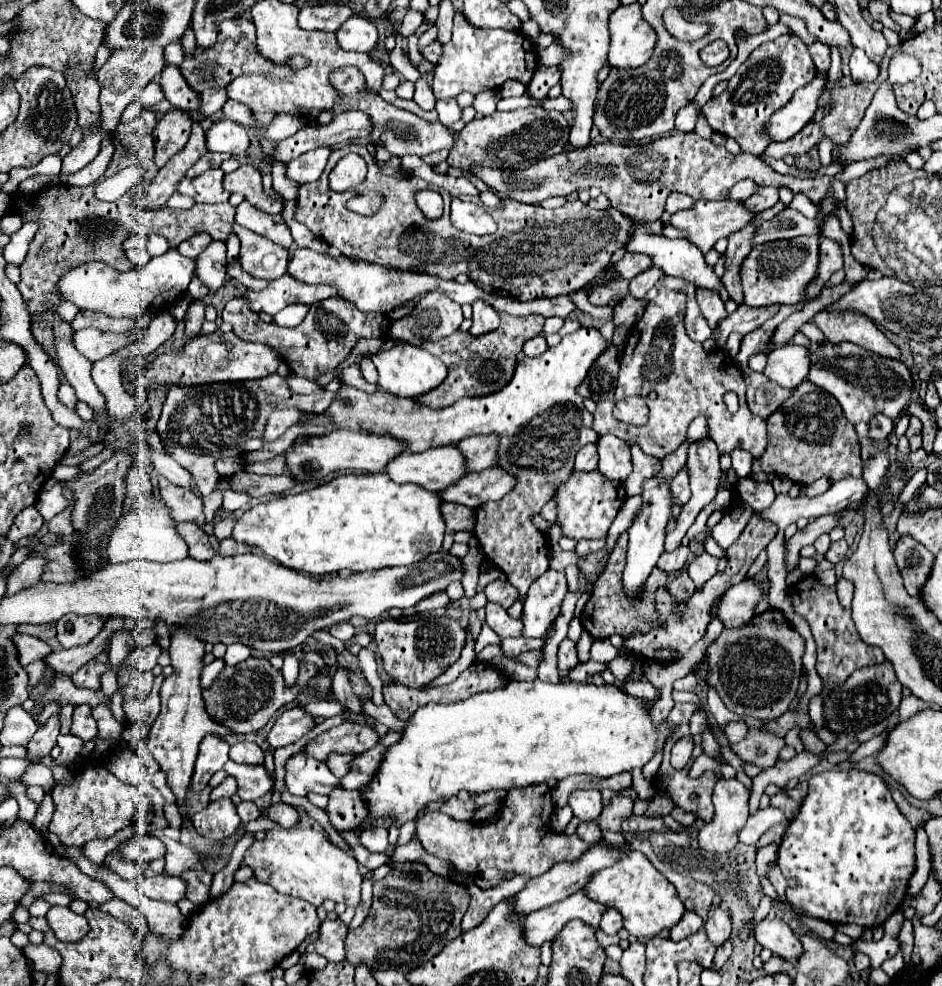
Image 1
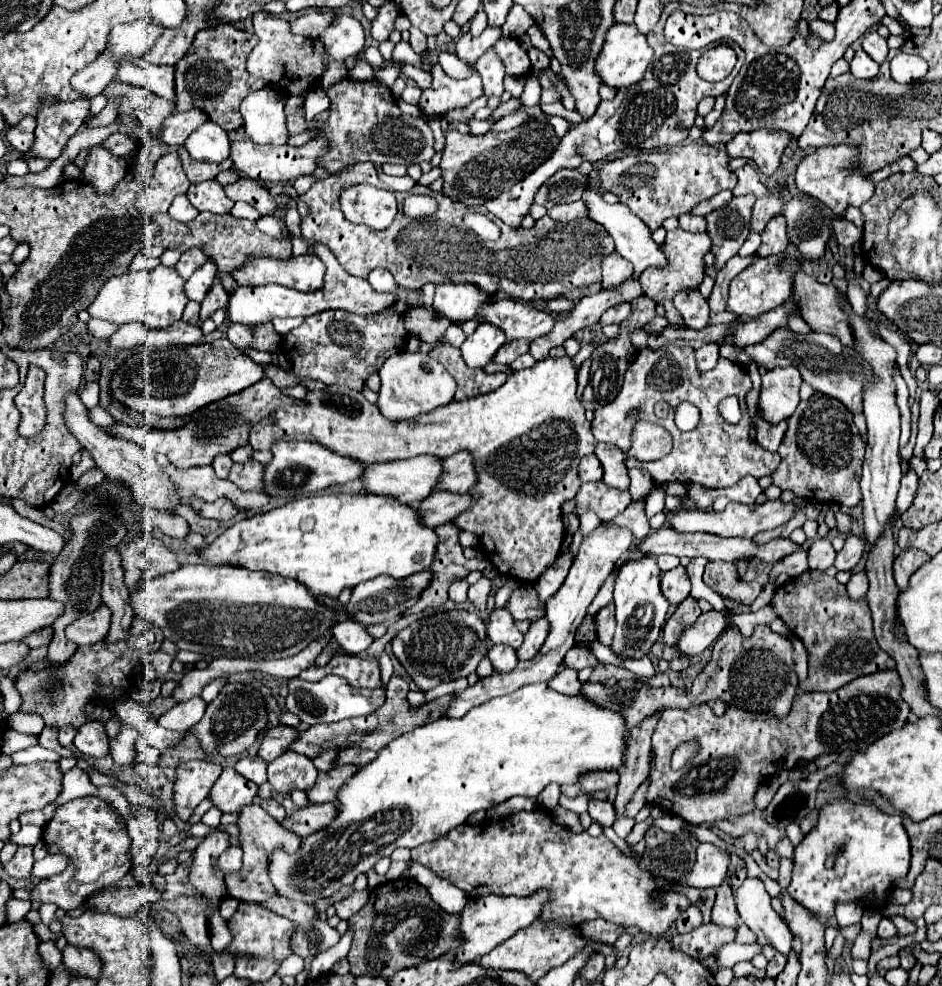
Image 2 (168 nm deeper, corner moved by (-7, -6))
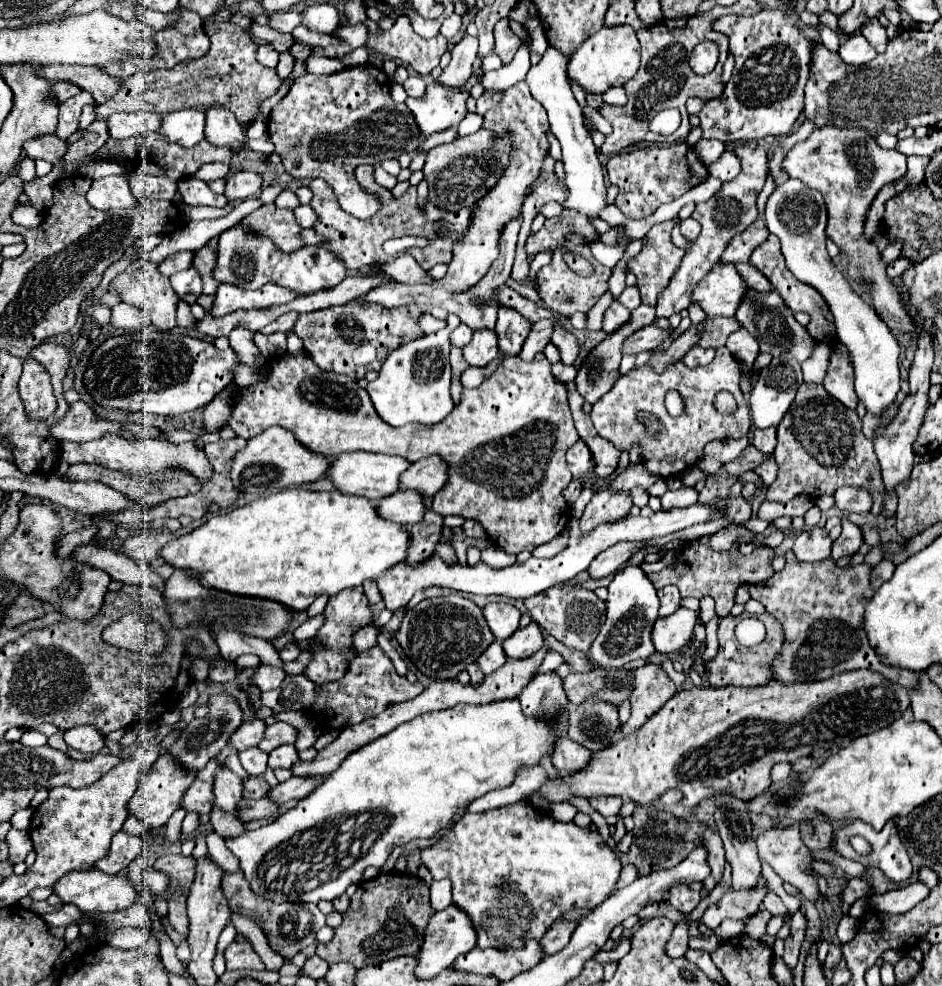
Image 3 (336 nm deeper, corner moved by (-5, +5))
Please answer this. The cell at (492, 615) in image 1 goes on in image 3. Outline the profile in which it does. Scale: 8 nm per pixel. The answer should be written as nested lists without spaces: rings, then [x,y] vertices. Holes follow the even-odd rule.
[[[494,602],[484,608],[484,616],[486,616],[486,622],[488,622],[492,634],[496,636],[496,640],[504,642],[518,630],[518,622],[520,622],[522,614],[516,606],[510,606],[504,602]]]

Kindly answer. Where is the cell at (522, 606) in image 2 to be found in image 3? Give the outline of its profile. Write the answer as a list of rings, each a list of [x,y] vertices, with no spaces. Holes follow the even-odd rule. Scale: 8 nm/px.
[[[554,586],[538,596],[530,596],[530,600],[524,600],[524,606],[528,608],[532,620],[538,622],[548,634],[552,634],[562,644],[566,644],[574,650],[580,650],[580,652],[590,650],[590,644],[594,642],[594,638],[598,636],[598,632],[606,620],[604,602],[594,592],[584,590],[584,588],[562,590],[562,588]]]

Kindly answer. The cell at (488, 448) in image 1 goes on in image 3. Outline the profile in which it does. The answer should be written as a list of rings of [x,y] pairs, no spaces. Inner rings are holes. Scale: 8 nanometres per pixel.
[[[440,456],[422,458],[402,474],[402,490],[418,490],[426,498],[432,498],[442,484],[446,484],[446,460]]]

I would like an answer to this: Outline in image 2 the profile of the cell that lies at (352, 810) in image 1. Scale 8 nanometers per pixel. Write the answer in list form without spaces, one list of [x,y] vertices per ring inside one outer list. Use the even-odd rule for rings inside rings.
[[[336,803],[310,805],[310,807],[296,809],[294,815],[286,815],[284,821],[280,821],[280,825],[304,837],[304,835],[310,835],[312,831],[318,831],[320,827],[326,827],[332,821],[334,813],[336,813]]]

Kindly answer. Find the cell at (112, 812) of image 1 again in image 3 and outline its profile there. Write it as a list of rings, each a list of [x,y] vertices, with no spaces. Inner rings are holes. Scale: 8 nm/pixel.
[[[118,832],[112,838],[110,854],[104,860],[100,860],[100,864],[96,864],[96,868],[100,868],[106,874],[118,874],[142,852],[142,844],[144,844],[142,836]]]

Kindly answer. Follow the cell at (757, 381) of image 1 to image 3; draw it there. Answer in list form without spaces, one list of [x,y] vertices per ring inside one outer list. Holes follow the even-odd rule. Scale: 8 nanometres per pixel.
[[[756,428],[752,444],[764,454],[772,454],[774,446],[776,446],[776,428],[764,428],[764,430]]]

